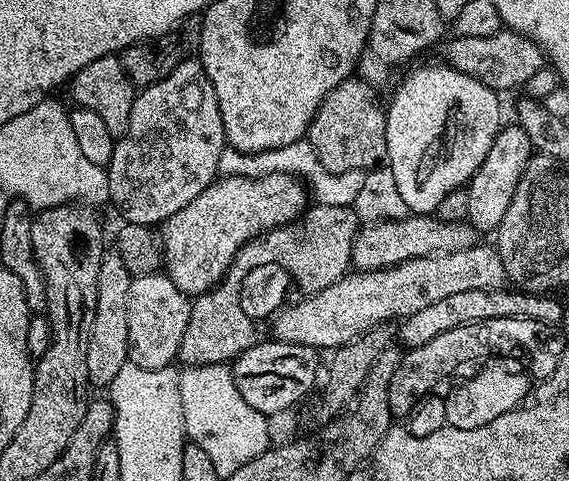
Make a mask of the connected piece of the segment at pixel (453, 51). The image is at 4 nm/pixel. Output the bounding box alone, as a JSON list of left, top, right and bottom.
[443,29,546,93]

